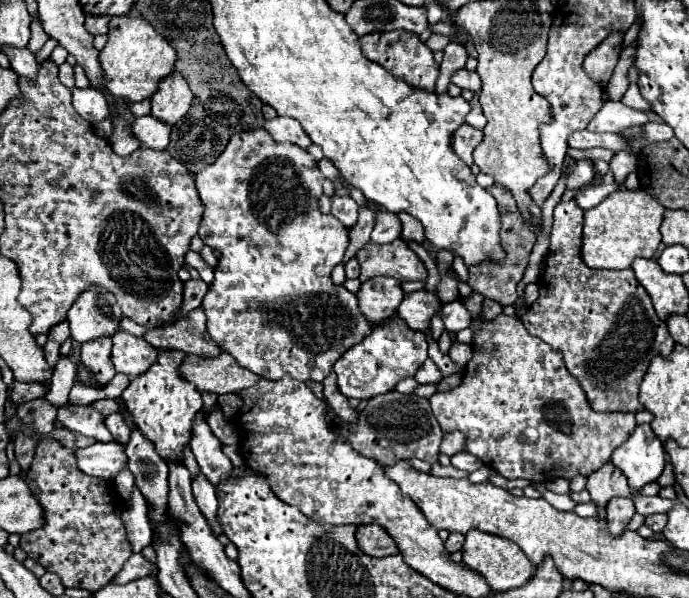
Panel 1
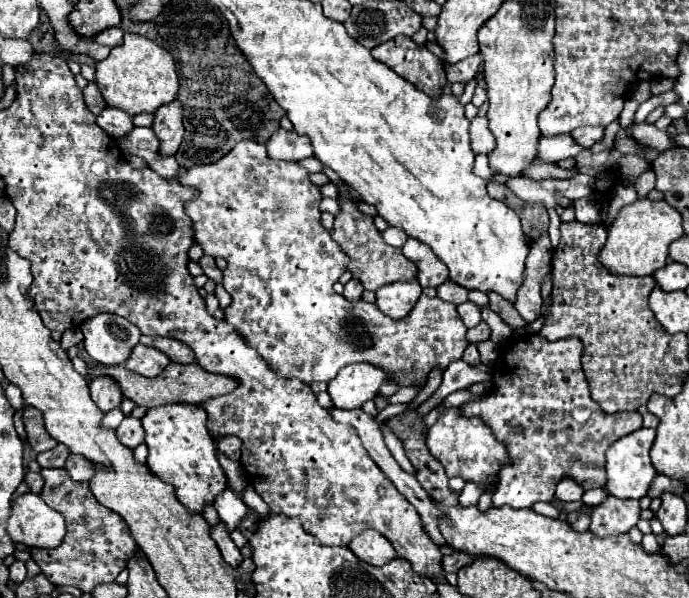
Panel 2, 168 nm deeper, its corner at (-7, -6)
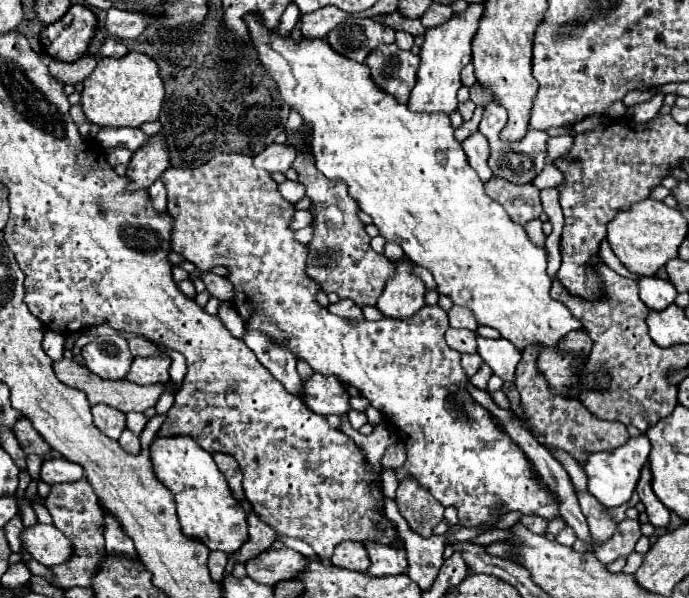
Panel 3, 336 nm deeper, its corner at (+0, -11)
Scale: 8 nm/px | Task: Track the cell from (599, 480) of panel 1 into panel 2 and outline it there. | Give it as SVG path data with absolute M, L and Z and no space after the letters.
M609 498L599 504L591 514L591 532L597 538L627 534L639 522L639 502L617 502Z

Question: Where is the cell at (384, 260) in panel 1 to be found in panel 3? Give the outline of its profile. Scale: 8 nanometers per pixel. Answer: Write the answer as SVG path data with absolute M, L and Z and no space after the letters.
M298 149L298 157L294 161L294 169L298 171L298 181L306 187L306 195L312 199L312 215L314 215L314 239L308 243L308 267L306 273L320 283L320 257L326 257L330 263L330 273L322 283L324 293L338 293L340 299L348 297L358 307L376 305L378 295L384 291L386 281L394 275L394 263L384 255L376 253L370 247L370 237L364 231L364 223L358 219L358 203L348 195L346 183L326 179L316 167L314 159L308 153Z

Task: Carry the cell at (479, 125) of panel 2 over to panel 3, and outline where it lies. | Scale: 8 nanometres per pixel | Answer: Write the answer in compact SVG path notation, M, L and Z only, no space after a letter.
M476 131L474 135L470 135L470 137L466 137L466 139L462 141L462 147L464 147L464 153L466 153L466 157L468 157L470 167L478 173L478 177L480 177L484 183L490 181L492 171L490 171L490 167L488 167L488 157L490 157L488 139L486 139L480 131Z

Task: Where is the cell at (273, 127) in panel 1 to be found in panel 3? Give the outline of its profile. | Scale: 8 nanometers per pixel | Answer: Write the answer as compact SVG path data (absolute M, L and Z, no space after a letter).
M270 143L262 153L254 155L254 165L270 171L270 173L286 173L292 163L296 159L296 149L290 145L278 145L278 143Z

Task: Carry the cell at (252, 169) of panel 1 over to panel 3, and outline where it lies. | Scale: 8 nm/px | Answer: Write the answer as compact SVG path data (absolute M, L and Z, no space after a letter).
M222 153L196 169L168 167L160 179L168 191L168 213L174 217L172 249L198 269L212 269L216 265L228 269L226 279L234 287L234 307L246 331L264 333L272 343L286 347L320 375L342 377L344 383L360 389L372 407L384 413L386 422L398 429L408 451L404 467L396 469L398 481L414 475L444 507L456 505L462 527L496 523L498 515L506 511L540 515L544 519L560 517L558 501L540 483L524 451L494 423L488 409L478 405L466 391L468 377L460 365L460 353L450 349L444 339L450 327L446 311L438 305L424 305L416 315L402 321L386 317L368 321L362 317L358 323L332 315L316 301L322 287L306 275L308 247L294 239L294 229L290 227L296 205L278 193L278 183L268 171L254 167L250 155Z

